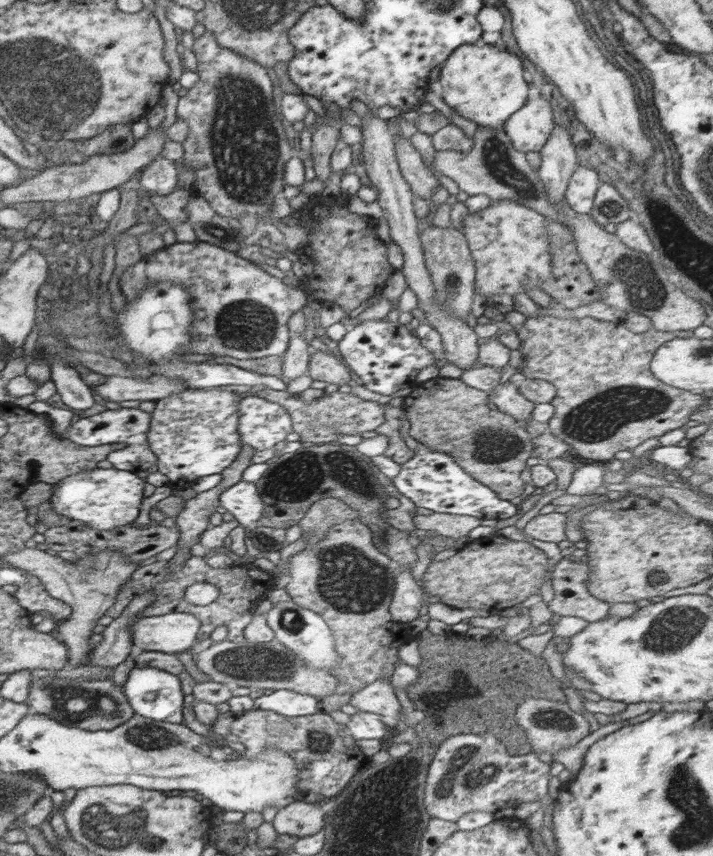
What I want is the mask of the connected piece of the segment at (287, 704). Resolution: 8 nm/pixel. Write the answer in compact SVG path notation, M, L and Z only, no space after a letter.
M286 689L261 695L253 701L252 710L272 710L288 717L308 716L319 711L316 707L318 700L314 696Z

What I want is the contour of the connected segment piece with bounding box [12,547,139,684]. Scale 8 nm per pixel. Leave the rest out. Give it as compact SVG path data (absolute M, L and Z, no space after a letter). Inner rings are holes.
M24 547L20 552L12 554L12 558L16 568L36 576L36 579L43 584L43 588L47 588L50 597L70 605L72 609L71 615L60 621L60 626L58 625L54 630L57 638L68 651L68 661L66 661L68 666L55 673L58 682L67 684L79 679L108 681L113 674L113 669L94 667L89 664L90 652L94 650L94 646L91 646L88 640L93 634L92 629L104 616L104 612L116 604L116 597L122 586L126 585L132 573L139 570L138 563L126 562L132 560L132 556L124 556L114 550L104 550L94 554L94 558L80 559L80 562L68 562L60 557L46 554L44 550Z

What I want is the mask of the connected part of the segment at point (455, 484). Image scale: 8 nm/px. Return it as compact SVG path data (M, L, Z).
M419 444L418 450L392 479L398 495L409 498L415 507L434 510L434 513L472 516L482 519L508 519L518 513L519 507L509 500L502 500L497 492L476 480L448 453L426 448Z

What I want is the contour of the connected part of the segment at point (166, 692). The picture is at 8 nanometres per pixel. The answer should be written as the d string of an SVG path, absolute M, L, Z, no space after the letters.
M135 664L130 671L128 680L123 684L123 689L136 716L172 724L183 724L185 722L182 717L182 708L189 699L182 693L178 675L161 669L154 669L154 666Z

